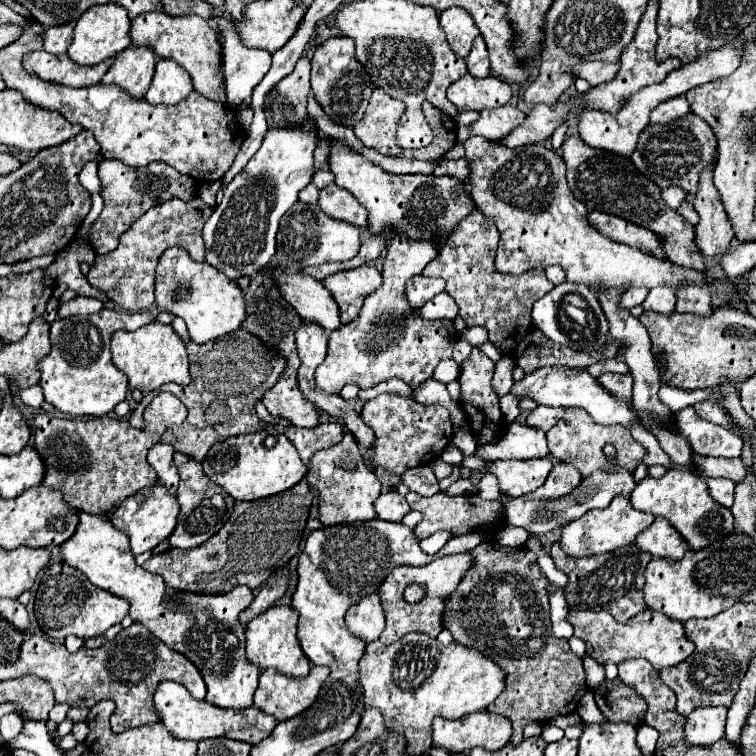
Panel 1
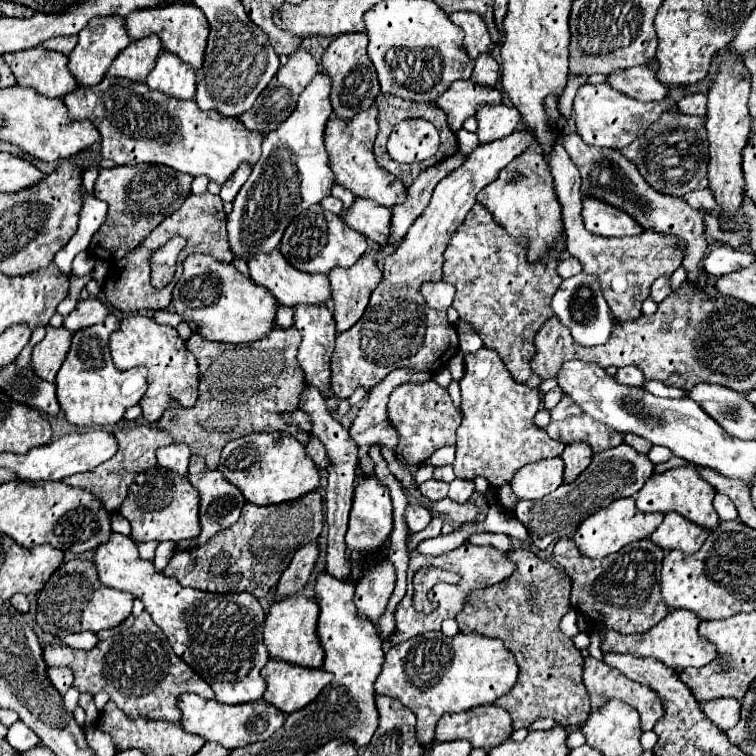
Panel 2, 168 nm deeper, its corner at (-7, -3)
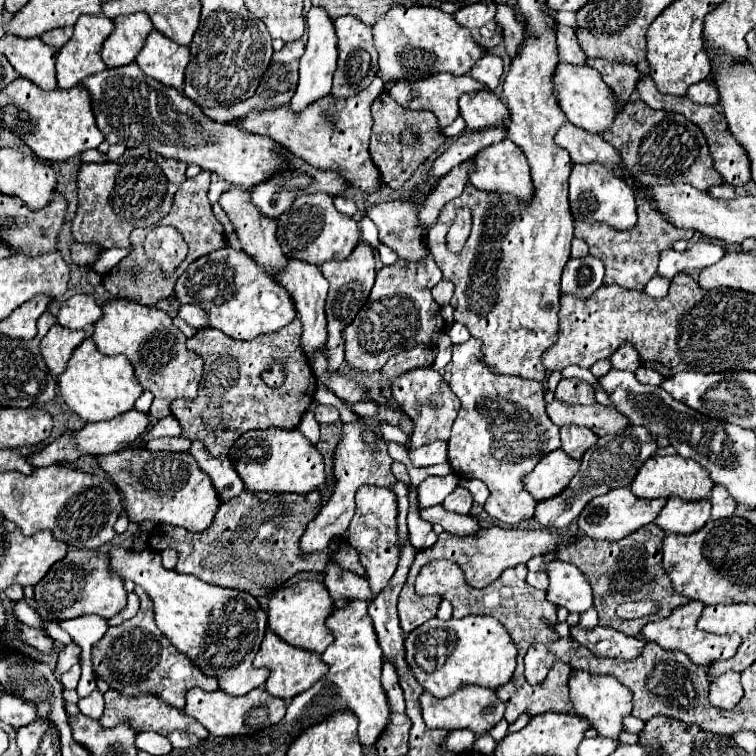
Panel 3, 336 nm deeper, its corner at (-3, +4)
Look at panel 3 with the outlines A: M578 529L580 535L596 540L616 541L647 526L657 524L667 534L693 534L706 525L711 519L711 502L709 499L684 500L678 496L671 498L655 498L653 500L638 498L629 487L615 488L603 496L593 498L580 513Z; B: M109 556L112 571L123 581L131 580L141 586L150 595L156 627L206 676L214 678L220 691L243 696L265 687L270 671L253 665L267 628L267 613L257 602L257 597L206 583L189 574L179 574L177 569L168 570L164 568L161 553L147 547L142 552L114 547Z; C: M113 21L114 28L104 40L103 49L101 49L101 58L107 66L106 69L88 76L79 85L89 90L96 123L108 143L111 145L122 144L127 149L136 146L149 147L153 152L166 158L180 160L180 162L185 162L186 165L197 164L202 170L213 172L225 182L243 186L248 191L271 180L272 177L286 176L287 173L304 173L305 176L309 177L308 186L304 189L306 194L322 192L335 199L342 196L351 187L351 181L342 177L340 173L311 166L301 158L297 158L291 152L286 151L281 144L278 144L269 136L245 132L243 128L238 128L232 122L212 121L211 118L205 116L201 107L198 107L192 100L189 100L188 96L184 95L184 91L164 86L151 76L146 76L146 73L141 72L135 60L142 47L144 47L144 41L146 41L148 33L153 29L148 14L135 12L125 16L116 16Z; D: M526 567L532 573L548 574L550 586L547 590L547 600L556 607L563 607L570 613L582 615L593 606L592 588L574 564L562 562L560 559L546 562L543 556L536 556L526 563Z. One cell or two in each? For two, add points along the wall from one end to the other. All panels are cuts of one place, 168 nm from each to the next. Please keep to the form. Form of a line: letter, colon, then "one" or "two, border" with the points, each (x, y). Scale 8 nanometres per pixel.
A: two, border (667, 499), (654, 518), (655, 522)
B: one
C: two, border (134, 63), (120, 65), (107, 67)
D: one

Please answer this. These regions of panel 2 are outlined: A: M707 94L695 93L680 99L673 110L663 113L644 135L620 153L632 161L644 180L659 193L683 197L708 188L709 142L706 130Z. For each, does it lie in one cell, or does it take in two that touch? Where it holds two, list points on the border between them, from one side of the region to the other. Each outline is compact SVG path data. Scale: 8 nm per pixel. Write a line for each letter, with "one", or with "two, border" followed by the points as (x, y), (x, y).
A: two, border (674, 108), (683, 114), (704, 116)

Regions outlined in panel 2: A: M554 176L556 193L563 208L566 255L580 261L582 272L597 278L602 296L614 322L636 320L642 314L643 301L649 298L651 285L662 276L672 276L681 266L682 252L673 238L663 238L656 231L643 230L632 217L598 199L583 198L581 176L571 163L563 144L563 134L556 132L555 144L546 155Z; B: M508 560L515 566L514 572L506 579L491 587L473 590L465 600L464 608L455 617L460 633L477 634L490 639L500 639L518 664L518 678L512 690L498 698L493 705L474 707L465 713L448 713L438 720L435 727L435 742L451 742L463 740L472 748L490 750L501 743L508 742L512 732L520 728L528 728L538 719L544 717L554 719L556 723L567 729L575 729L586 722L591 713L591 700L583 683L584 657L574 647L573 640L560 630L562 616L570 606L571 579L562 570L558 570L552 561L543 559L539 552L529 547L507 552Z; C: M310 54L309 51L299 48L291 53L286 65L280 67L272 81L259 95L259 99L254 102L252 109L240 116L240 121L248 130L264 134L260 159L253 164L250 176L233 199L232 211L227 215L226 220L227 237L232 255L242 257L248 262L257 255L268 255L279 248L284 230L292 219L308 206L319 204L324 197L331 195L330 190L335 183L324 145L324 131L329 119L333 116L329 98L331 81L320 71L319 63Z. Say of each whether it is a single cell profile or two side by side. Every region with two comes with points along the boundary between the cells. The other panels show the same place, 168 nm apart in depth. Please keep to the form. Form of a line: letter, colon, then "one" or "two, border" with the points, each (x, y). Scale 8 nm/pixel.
A: two, border (583, 198), (580, 211), (581, 221), (594, 234), (621, 237), (640, 234), (643, 230)
B: two, border (495, 704), (501, 706), (510, 715), (512, 726), (515, 729)
C: two, border (319, 70), (299, 95), (292, 112), (275, 128), (264, 134)

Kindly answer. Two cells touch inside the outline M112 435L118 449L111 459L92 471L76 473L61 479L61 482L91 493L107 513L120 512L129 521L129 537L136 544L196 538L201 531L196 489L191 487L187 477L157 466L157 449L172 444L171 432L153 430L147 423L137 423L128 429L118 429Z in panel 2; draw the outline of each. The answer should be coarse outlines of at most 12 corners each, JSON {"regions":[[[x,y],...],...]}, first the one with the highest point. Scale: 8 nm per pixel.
{"regions":[[[118,429],[118,449],[92,471],[61,479],[119,512],[137,475],[157,466],[171,432]],[[139,473],[119,509],[129,537],[180,542],[201,531],[187,477]]]}

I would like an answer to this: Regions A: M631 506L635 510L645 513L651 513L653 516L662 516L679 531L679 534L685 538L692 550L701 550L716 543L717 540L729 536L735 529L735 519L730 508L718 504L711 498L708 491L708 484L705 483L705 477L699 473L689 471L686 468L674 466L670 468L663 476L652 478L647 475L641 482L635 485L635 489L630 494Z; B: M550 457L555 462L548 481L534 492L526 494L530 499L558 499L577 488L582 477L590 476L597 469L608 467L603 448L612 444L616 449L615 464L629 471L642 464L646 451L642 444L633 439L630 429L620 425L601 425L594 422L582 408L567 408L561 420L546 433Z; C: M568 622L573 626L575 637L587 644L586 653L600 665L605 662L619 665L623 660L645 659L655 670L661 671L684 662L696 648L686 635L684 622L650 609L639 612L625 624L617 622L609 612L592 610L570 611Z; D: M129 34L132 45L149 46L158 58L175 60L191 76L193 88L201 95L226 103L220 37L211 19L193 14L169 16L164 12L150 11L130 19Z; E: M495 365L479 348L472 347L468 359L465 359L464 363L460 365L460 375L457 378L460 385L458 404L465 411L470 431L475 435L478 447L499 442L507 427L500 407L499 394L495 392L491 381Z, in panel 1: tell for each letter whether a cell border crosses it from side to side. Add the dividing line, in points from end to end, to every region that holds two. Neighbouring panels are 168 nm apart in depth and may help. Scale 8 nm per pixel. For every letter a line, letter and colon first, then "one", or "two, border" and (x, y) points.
A: one
B: two, border (555, 462), (557, 460), (570, 463), (582, 476)
C: one
D: one
E: one

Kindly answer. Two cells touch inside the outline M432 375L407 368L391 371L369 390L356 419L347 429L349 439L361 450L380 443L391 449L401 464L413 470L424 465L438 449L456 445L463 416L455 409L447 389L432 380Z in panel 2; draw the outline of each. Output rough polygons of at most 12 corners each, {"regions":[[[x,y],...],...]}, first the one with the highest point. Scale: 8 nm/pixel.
{"regions":[[[391,371],[369,390],[347,429],[361,450],[373,443],[394,450],[387,403],[405,383],[426,383],[428,372]],[[434,380],[387,403],[392,453],[415,470],[456,445],[463,416]]]}

